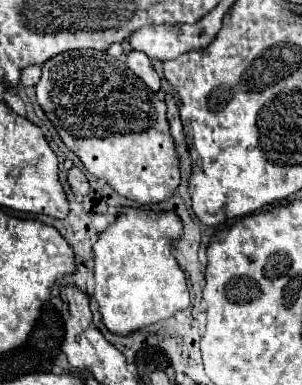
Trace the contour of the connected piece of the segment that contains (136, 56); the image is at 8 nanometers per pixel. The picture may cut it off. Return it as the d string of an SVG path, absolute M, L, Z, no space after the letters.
M131 51L127 53L127 67L139 77L145 81L147 87L151 87L153 91L159 89L159 75L155 73L155 69L151 67L151 61L145 53L141 51Z

